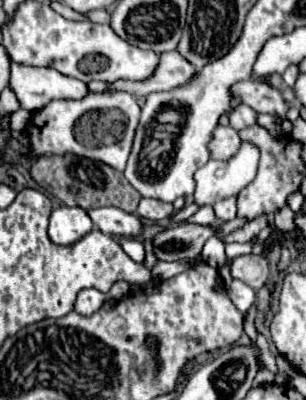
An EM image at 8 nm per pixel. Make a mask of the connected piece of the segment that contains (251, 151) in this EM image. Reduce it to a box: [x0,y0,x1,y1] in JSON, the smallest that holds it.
[195,141,259,205]

